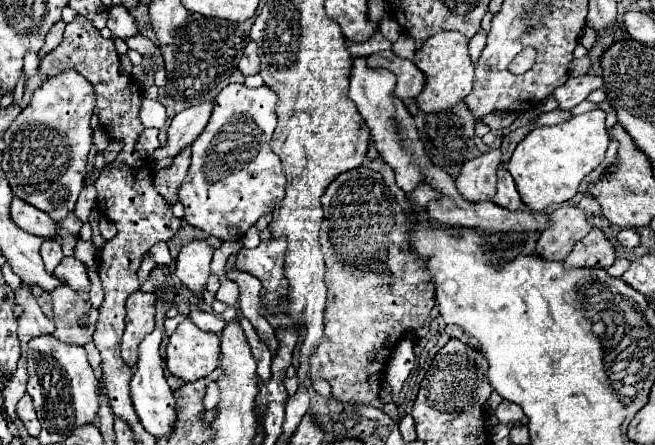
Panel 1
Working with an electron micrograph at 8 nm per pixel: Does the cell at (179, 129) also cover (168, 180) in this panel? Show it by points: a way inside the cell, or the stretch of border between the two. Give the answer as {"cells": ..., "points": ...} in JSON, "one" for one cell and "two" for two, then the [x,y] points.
{"cells":"two","points":[[154,174],[169,168],[173,164],[174,158],[184,148],[191,147]]}

